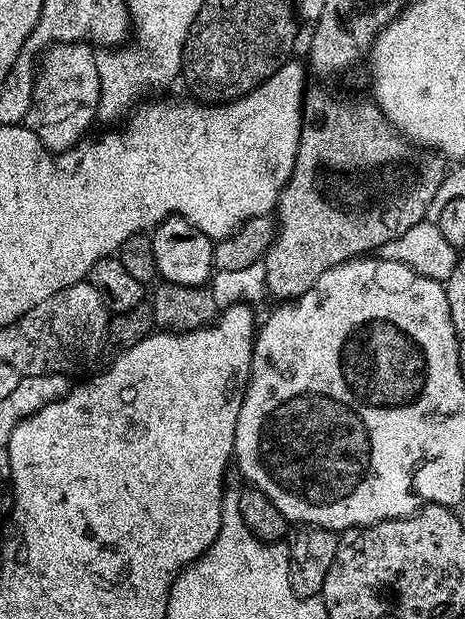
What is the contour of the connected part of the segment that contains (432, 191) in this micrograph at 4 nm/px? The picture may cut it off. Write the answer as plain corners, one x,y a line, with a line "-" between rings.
311,89
302,108
296,164
288,184
278,197
274,242
264,259
269,297
278,298
274,300
298,298
308,292
308,288
312,288
328,268
367,252
376,252
388,244
388,240
404,236
408,228
420,224
429,215
432,196
436,196
436,188
440,188
447,173
447,159
403,138
384,116
377,102
353,102
350,98
337,98
326,90

